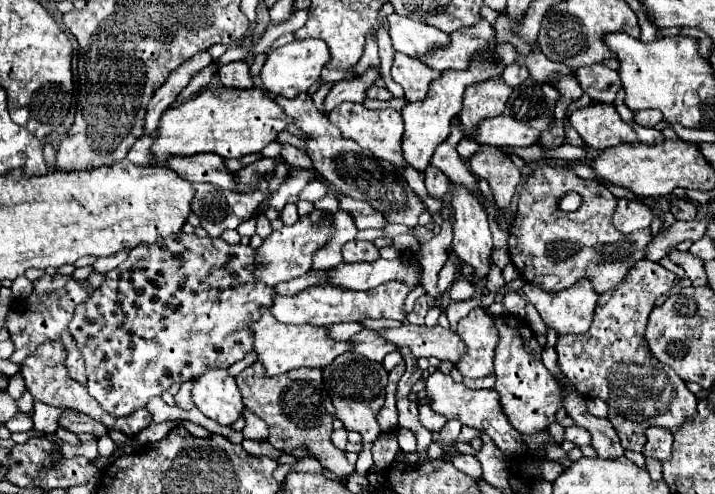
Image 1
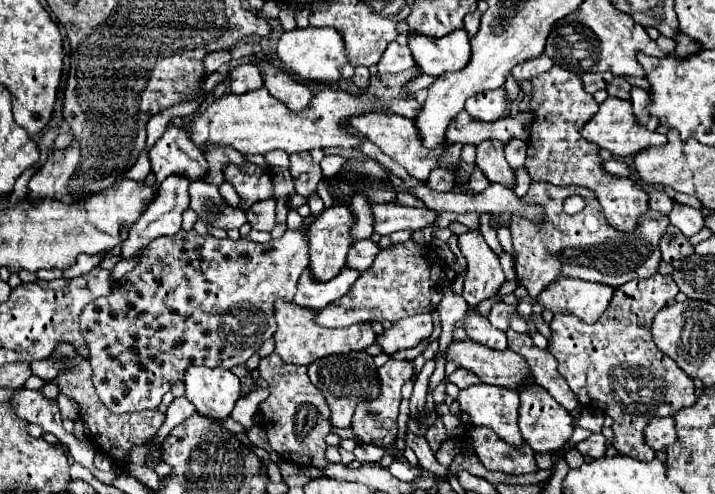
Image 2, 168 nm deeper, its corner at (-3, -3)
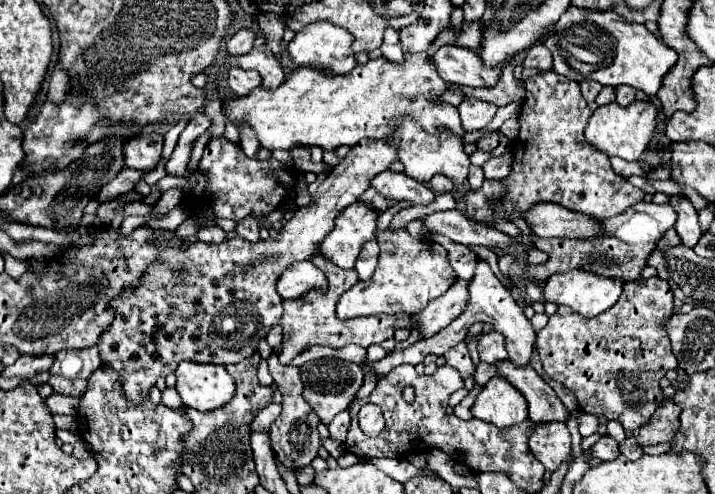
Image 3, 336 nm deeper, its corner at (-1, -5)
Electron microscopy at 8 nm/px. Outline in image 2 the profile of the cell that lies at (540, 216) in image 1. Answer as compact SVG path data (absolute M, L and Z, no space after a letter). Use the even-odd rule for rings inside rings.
M532 182L526 196L520 200L522 204L538 204L544 208L544 218L540 224L534 224L532 220L526 220L518 214L510 216L510 230L516 252L516 278L532 298L536 298L544 288L548 288L548 284L560 278L580 278L618 288L630 280L648 278L658 272L658 242L670 224L668 216L656 216L656 212L650 212L652 218L648 242L638 242L638 234L624 234L606 222L598 198L588 188L578 188L574 184L556 186L550 182ZM572 195L582 196L586 200L586 208L580 214L568 216L563 212L563 202Z

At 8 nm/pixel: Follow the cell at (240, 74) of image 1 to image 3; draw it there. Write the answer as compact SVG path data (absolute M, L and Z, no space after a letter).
M232 68L228 72L228 86L238 96L248 96L260 84L262 84L262 78L258 72L244 72L240 68Z

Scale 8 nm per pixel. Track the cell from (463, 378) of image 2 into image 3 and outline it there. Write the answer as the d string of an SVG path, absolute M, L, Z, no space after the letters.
M460 342L460 346L454 346L452 350L448 350L448 354L444 354L444 358L446 358L446 364L454 366L462 374L462 378L466 378L474 372L474 362L468 354L466 342Z

